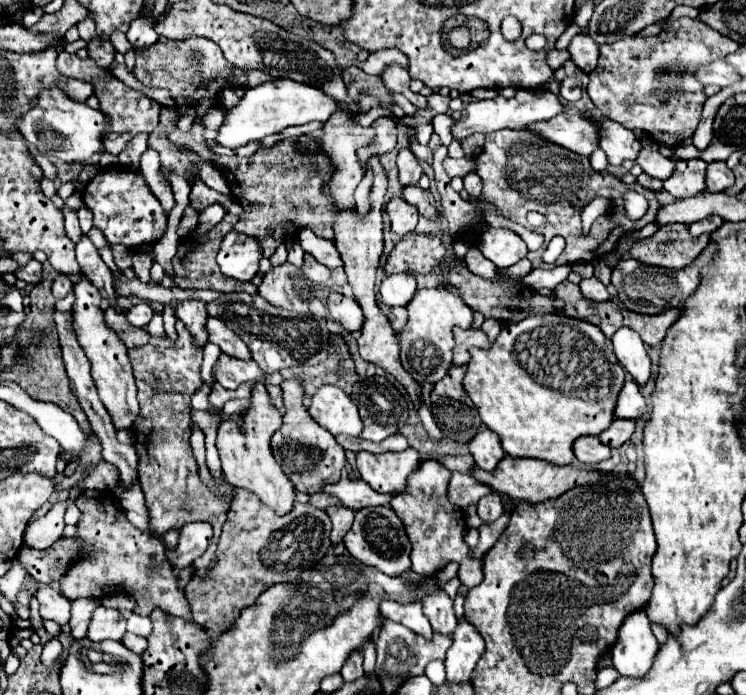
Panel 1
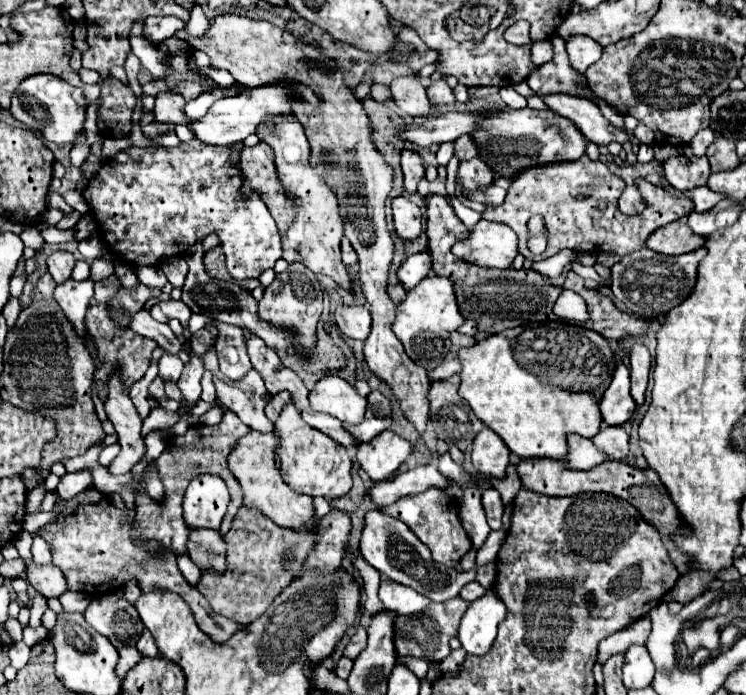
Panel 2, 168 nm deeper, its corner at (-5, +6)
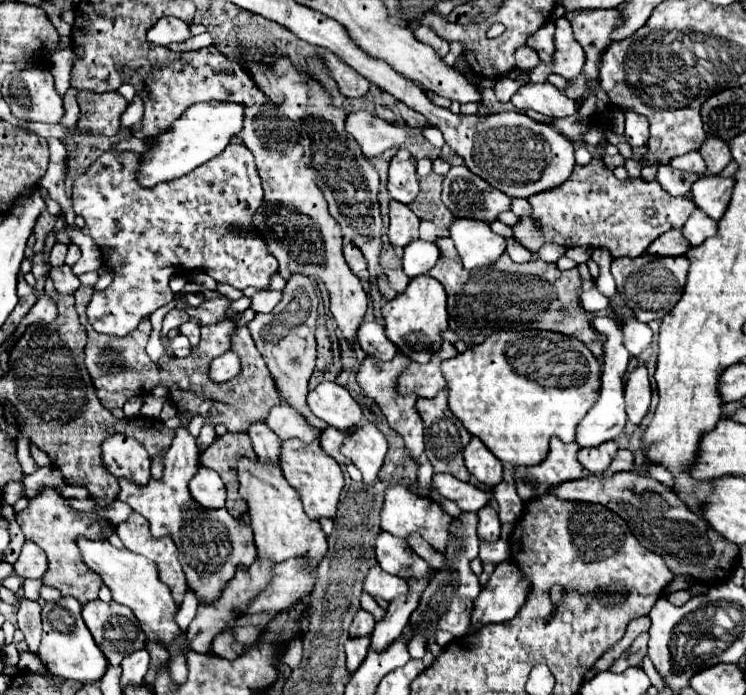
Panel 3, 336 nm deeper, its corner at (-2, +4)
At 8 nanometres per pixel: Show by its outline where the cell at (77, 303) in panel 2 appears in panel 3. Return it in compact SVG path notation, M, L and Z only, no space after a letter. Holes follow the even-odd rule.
M63 265L61 271L51 271L49 277L53 279L55 289L57 289L59 293L69 293L69 295L71 295L71 293L75 293L75 289L81 285L79 279L73 275L73 271L71 271L69 265Z

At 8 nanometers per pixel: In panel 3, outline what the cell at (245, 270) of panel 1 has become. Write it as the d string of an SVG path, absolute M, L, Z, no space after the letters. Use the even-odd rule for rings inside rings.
M227 145L221 155L199 165L191 173L159 183L153 189L139 185L139 163L143 155L137 151L105 151L73 185L75 215L85 219L83 231L97 243L105 265L113 273L113 283L97 291L87 307L89 323L97 333L125 337L149 317L155 309L173 301L169 279L203 269L219 283L229 283L239 291L247 287L267 287L269 277L277 271L277 261L267 249L267 241L253 231L255 211L263 203L263 187L255 167L253 153L245 145Z

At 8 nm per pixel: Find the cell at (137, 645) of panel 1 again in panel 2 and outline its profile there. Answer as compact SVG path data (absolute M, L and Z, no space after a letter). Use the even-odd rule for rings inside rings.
M122 647L118 653L120 653L120 659L116 665L116 673L118 673L118 677L124 677L128 673L128 669L132 669L142 659L142 655L138 653L136 647Z

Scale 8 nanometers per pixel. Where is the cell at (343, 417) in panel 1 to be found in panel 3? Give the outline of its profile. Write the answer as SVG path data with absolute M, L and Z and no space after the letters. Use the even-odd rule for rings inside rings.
M323 381L309 391L307 405L315 417L337 429L355 427L363 417L361 405L351 397L351 393L331 381Z

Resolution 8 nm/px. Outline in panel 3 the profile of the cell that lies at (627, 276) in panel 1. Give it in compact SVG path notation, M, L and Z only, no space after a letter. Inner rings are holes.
M643 253L635 259L623 257L623 259L613 259L611 263L611 275L615 277L617 293L623 297L625 305L633 311L635 319L643 323L649 323L653 319L663 319L675 307L685 289L687 271L689 271L687 257L659 257Z

